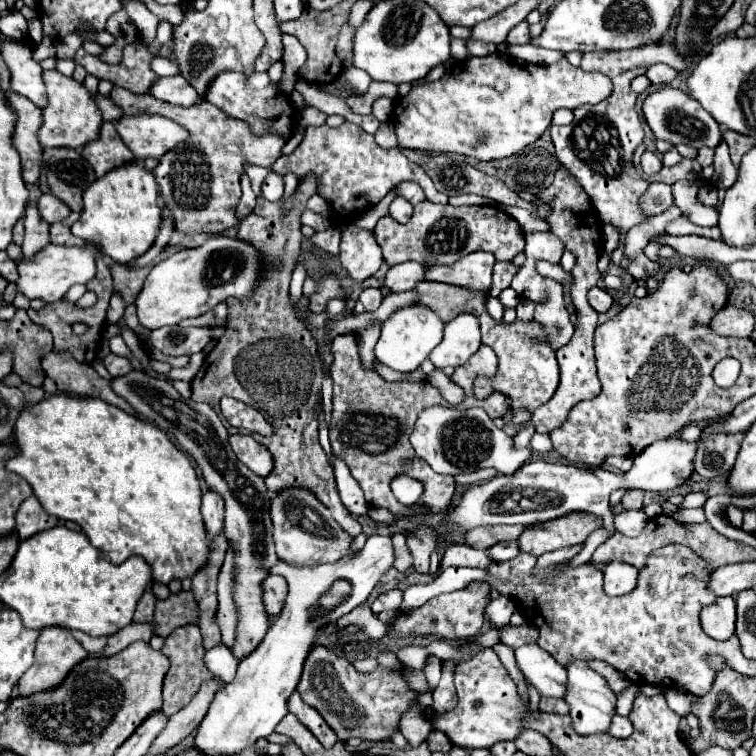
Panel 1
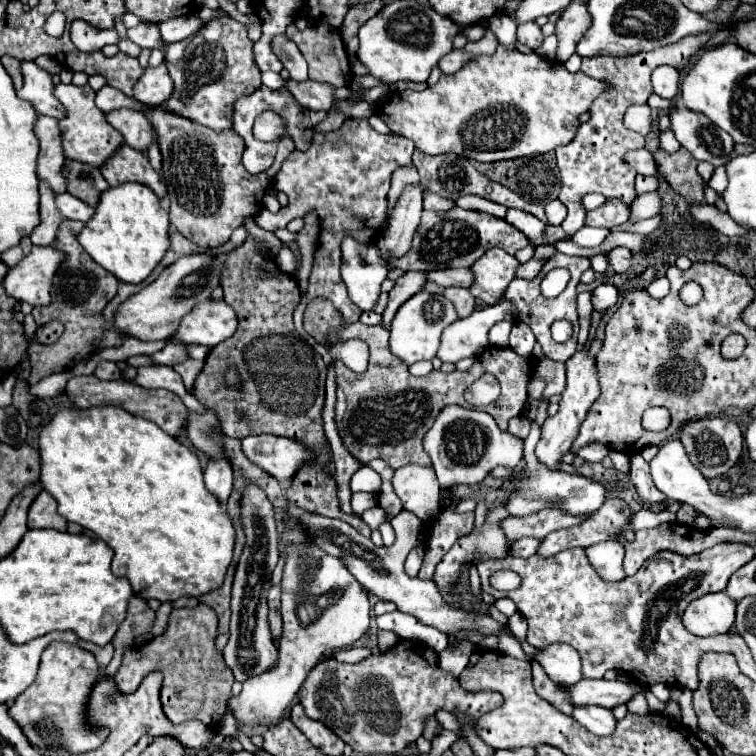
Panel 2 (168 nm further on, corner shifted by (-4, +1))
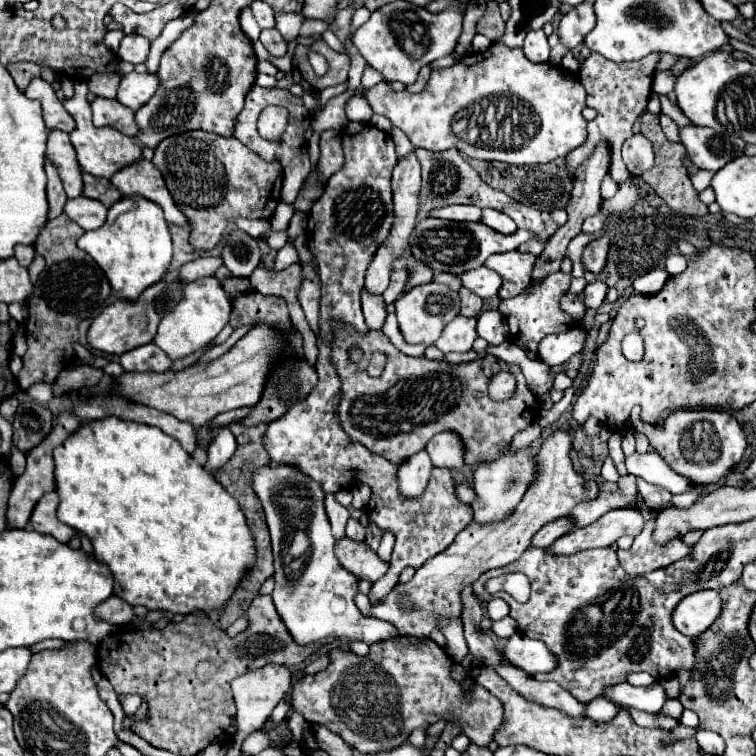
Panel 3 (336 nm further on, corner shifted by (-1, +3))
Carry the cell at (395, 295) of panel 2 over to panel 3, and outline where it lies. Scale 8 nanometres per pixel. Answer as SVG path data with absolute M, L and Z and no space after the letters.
M416 262L412 268L410 268L410 278L408 278L408 284L406 288L412 288L412 286L420 286L420 284L428 284L432 282L432 268L428 268L426 264L422 262Z

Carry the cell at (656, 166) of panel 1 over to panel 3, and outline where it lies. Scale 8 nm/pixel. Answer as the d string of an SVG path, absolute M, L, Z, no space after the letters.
M640 132L626 138L626 142L622 144L622 162L626 164L630 176L640 176L644 170L652 168L654 152L648 138Z

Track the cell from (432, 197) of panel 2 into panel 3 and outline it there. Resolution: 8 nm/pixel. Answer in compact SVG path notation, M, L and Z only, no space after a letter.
M446 206L432 212L432 216L454 222L482 222L482 210L476 206Z

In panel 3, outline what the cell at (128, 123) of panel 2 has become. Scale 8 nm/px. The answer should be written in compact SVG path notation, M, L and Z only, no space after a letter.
M96 98L92 102L92 112L94 112L94 126L112 126L130 138L136 136L134 112L130 108L120 106L118 100Z

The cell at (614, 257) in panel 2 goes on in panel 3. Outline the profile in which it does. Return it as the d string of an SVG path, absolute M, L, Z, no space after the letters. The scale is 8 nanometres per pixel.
M598 236L596 240L592 240L582 254L582 262L584 262L584 270L600 274L600 270L606 264L606 252L608 252L608 238L606 236Z

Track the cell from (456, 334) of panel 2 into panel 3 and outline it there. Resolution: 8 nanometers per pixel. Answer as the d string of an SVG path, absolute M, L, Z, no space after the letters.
M458 314L442 332L436 348L444 354L448 352L468 352L476 340L476 318L466 318Z

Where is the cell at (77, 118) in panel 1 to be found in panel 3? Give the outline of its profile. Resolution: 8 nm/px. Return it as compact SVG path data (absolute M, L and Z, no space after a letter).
M76 82L74 84L74 96L62 102L64 108L76 120L76 130L70 132L70 140L72 140L72 146L76 148L78 162L80 162L82 170L88 172L88 174L92 174L92 176L110 180L118 170L122 170L122 168L126 168L126 166L136 164L138 160L142 160L142 148L132 138L124 136L116 128L94 128L94 124L92 124L92 112L90 112L90 104L86 100L86 94L88 94L86 82Z

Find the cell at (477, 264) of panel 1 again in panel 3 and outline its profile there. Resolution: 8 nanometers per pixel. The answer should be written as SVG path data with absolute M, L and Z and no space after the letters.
M518 250L490 256L486 260L486 266L496 270L504 280L498 298L514 298L520 292L524 292L524 288L532 282L534 264L536 264L534 254L522 254Z

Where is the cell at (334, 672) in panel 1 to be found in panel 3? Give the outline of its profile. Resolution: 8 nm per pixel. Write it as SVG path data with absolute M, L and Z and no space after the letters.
M400 636L400 640L394 640L392 644L370 646L370 652L366 656L356 656L354 652L342 652L340 648L334 648L330 652L330 666L324 672L304 676L296 682L292 692L292 708L306 720L322 724L328 730L336 732L362 754L392 750L404 744L412 730L424 724L434 724L442 718L462 722L462 732L468 734L474 744L488 746L494 738L494 732L502 724L502 704L500 700L496 700L496 696L480 686L474 686L472 694L464 694L460 684L450 678L452 664L452 658L430 638Z

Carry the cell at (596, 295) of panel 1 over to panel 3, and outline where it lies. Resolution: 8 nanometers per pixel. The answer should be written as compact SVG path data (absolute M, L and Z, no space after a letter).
M596 280L596 282L592 282L592 284L588 284L586 288L584 288L584 304L588 306L588 308L598 308L602 302L604 302L604 298L606 298L606 284L604 282L600 282L600 280Z

